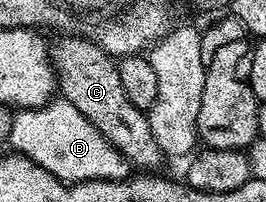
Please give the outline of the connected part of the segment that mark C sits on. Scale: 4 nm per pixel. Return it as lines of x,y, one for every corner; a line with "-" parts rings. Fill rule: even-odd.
61,39
58,41
57,44
55,45
52,44
51,62
53,65
53,74
55,76
55,83
56,83
56,86
59,88
60,98
65,99
67,102
70,102
71,105
75,105
75,108
79,109
79,111
83,113
85,117
87,117
87,121
91,121
91,123
95,125
95,127
99,129
99,131
103,133
103,135
107,137
107,139
111,141
112,144
116,145
117,150
122,153
122,156
128,162
129,160
133,161
135,164
141,166
141,167
138,167
141,169
158,168
155,166
157,166
160,163
160,161
161,162
163,161
163,156
161,154
161,150
157,145
155,145
155,141
151,137
148,116
146,115
146,112
141,111
135,105
131,105
131,101
129,100
129,98
127,97
127,93
123,89
123,83
119,81
119,75
117,73
117,63
115,62
114,56
109,55
108,52
106,52
104,48
101,47
100,42
93,40
93,43
92,43
92,41
89,39

